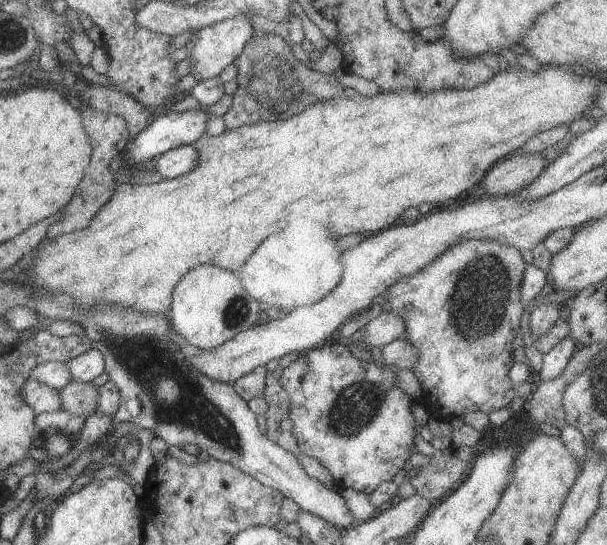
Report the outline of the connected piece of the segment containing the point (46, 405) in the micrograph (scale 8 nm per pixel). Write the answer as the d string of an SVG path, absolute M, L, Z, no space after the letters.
M29 378L23 385L22 395L37 415L39 413L54 413L63 409L61 393L56 388L38 380Z

